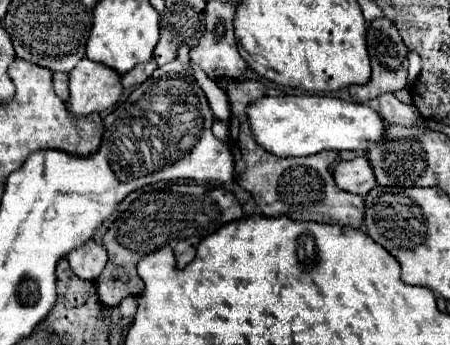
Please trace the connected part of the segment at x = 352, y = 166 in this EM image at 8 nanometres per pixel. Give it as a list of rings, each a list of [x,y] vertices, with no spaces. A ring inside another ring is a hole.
[[[356,157],[352,161],[338,161],[334,165],[334,183],[338,189],[356,193],[356,195],[368,195],[368,191],[376,185],[372,167],[366,157]]]

